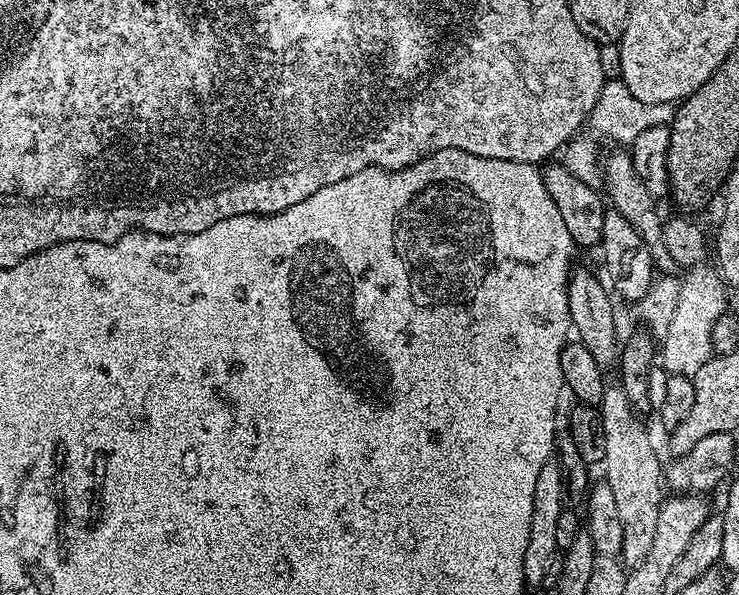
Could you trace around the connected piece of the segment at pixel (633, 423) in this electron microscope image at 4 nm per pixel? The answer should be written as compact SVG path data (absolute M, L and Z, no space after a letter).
M620 386L605 387L604 397L599 404L600 417L602 418L602 430L604 431L604 445L606 454L602 461L604 468L603 479L614 490L614 503L618 505L618 515L622 517L622 550L619 559L628 566L639 566L642 558L646 558L651 543L654 542L654 533L658 530L658 510L662 503L662 460L656 457L656 448L652 445L652 436L648 428L643 424L641 417L632 407L630 398L626 396Z

